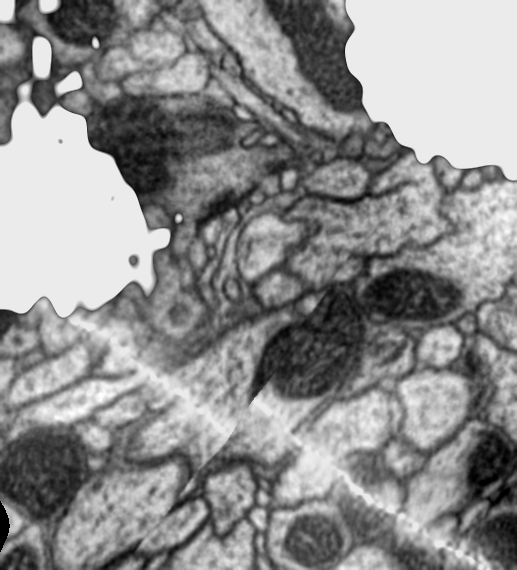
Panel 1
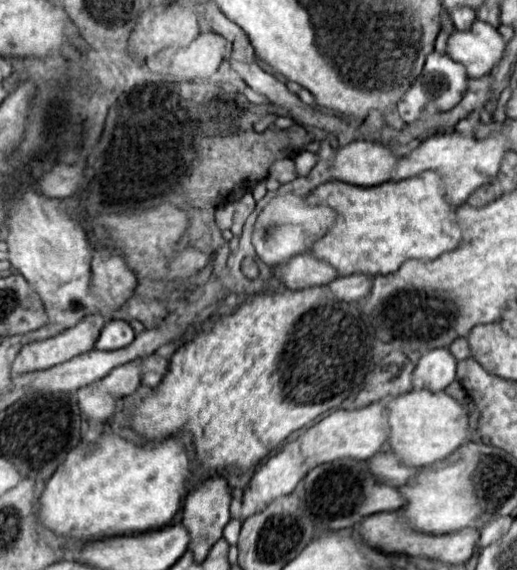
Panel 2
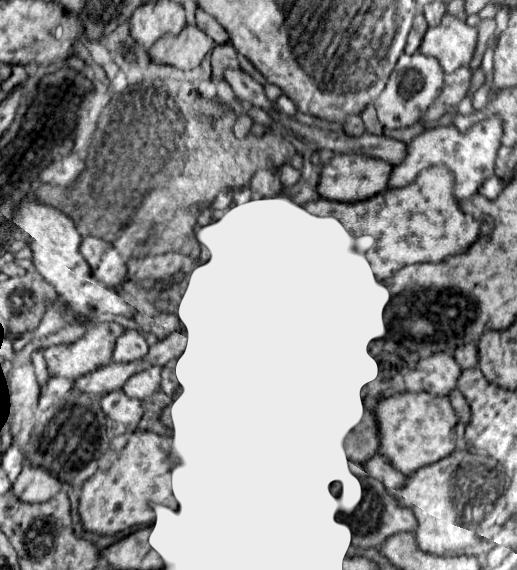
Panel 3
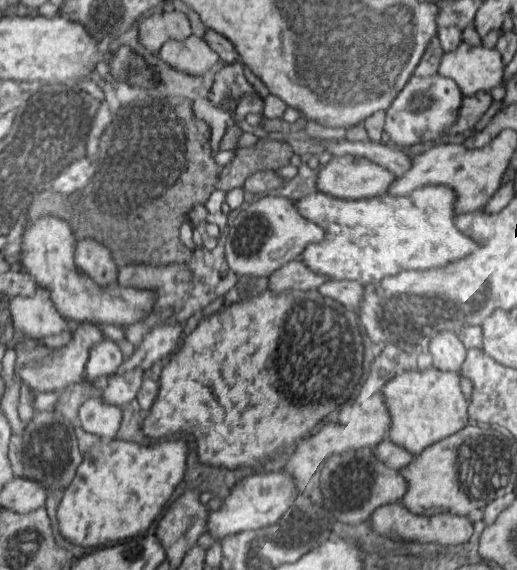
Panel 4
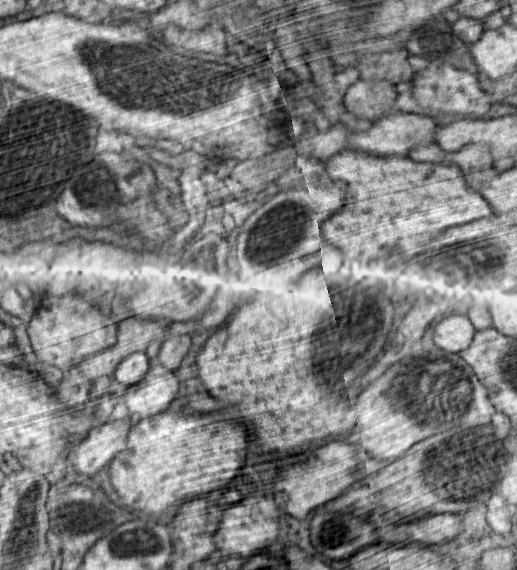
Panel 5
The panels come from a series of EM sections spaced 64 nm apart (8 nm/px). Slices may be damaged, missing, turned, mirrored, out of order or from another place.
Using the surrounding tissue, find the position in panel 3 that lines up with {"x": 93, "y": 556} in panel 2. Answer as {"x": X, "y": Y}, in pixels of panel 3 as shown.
{"x": 126, "y": 555}

